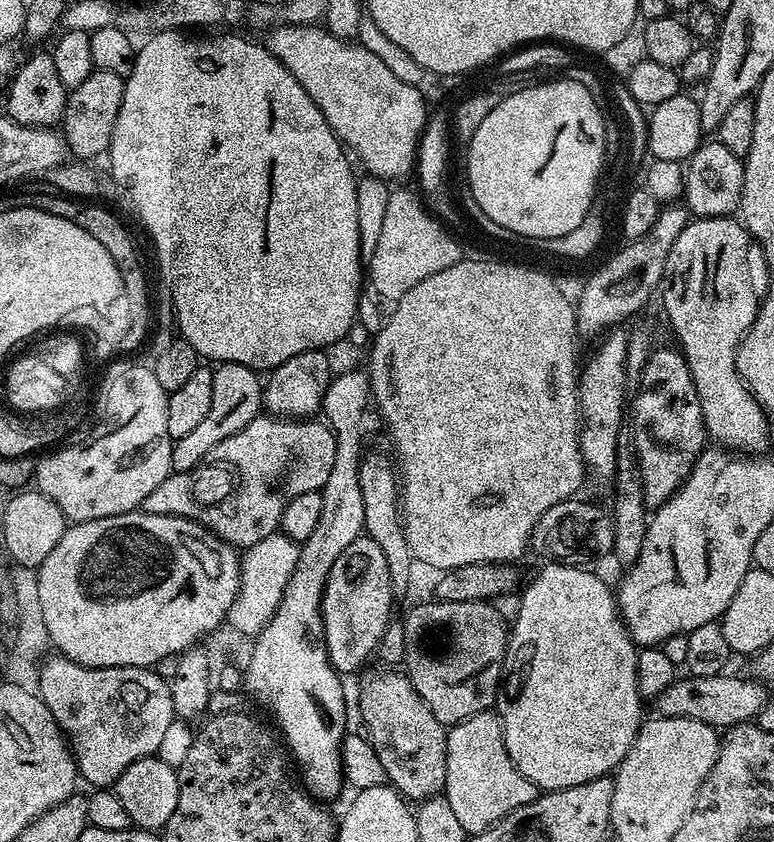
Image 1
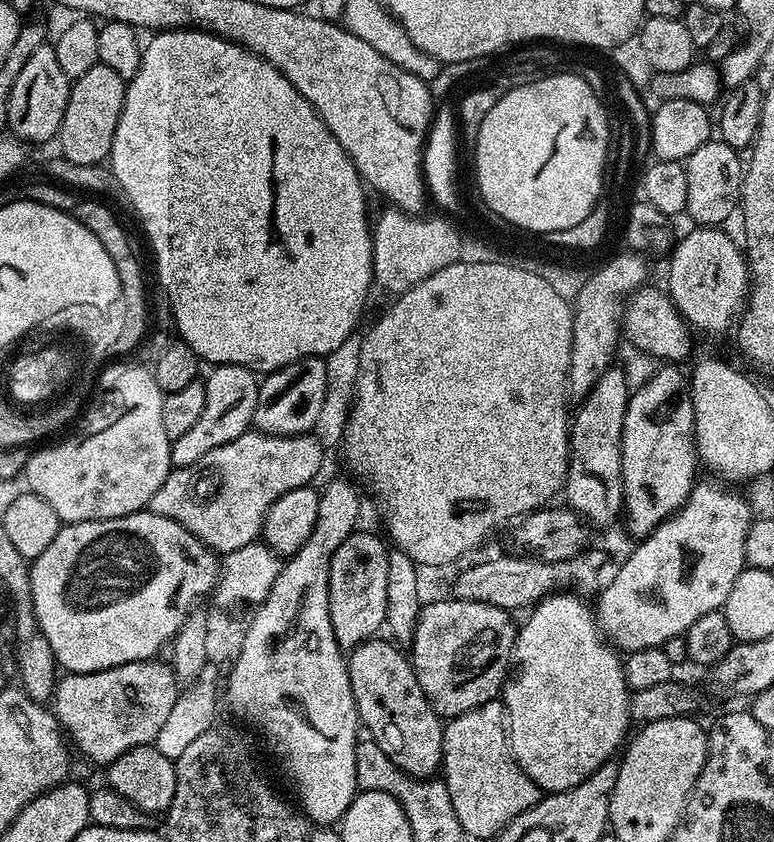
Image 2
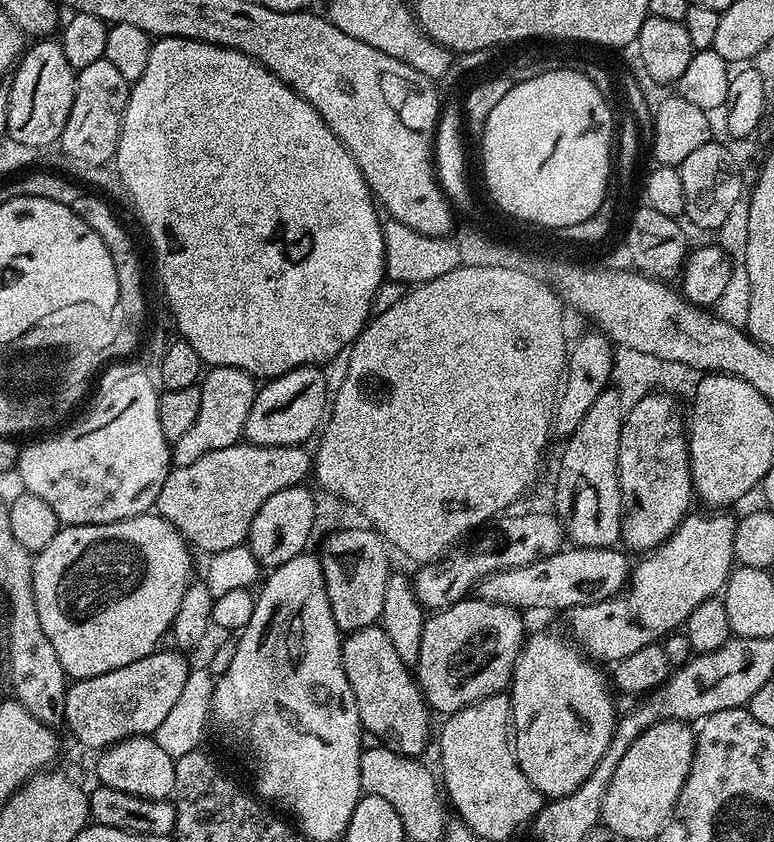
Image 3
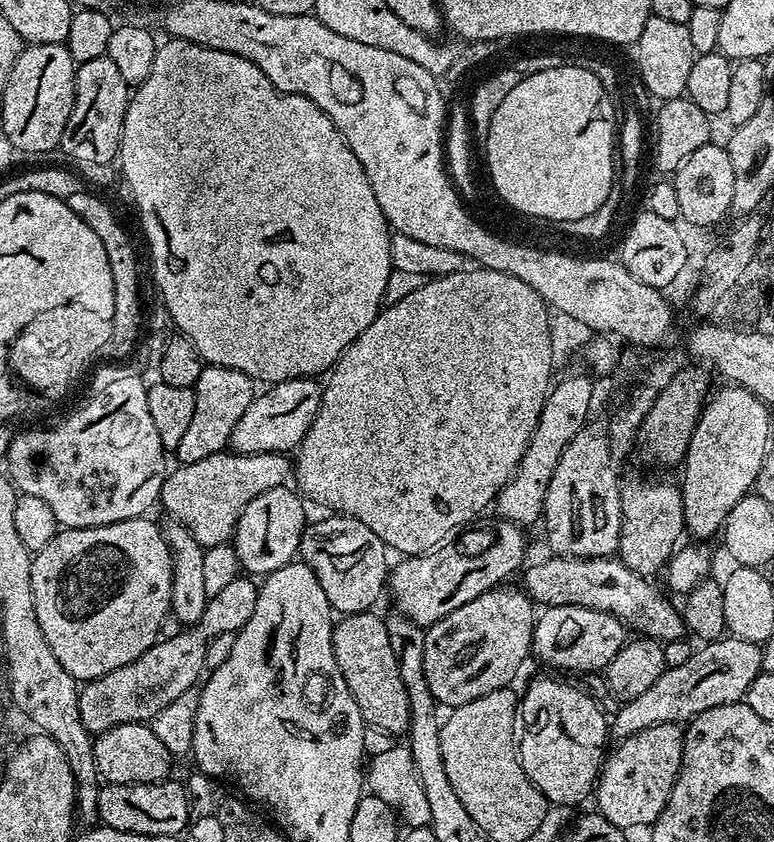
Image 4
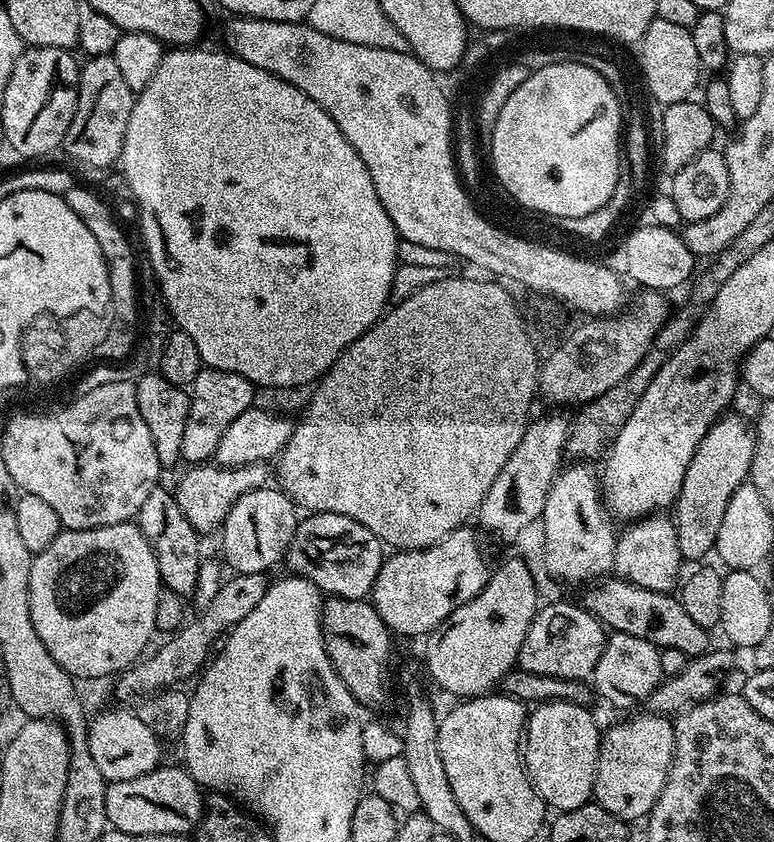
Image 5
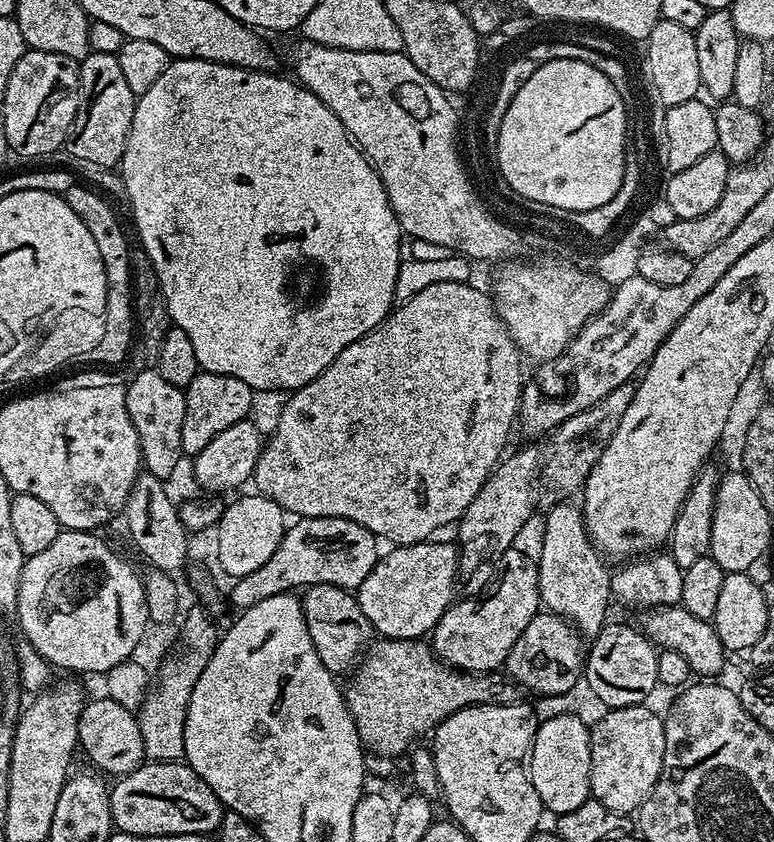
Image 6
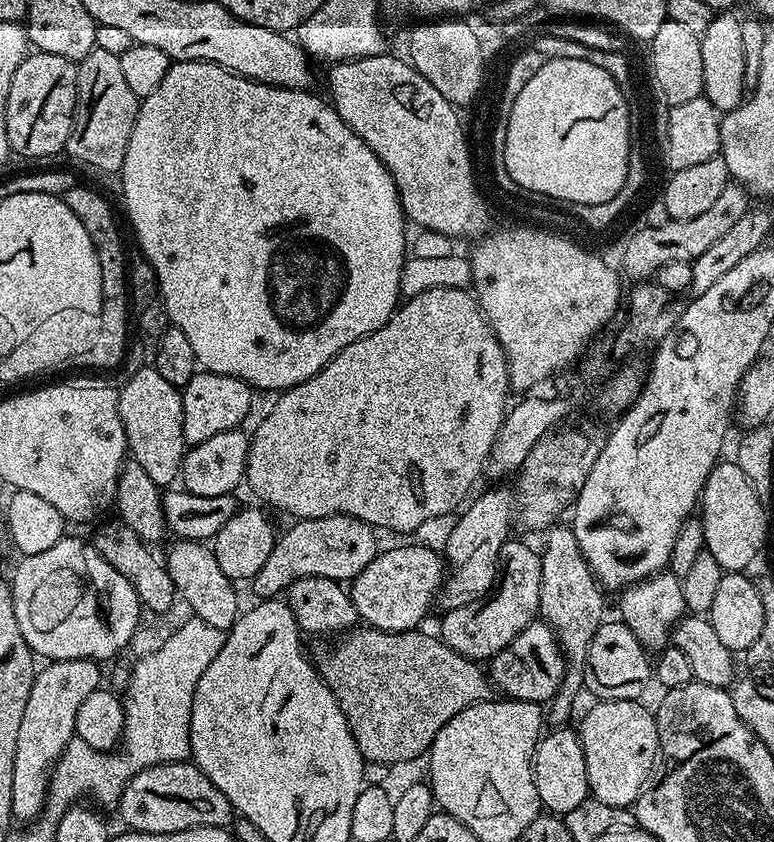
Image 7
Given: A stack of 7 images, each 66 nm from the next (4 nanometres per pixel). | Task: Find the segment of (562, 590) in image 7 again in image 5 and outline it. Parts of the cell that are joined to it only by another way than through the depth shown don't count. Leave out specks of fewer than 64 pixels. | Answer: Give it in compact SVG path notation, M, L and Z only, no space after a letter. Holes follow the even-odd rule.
M572 462L569 468L567 465L557 472L550 494L546 494L542 517L545 570L564 584L579 586L591 585L612 572L618 535L617 529L612 529L613 517L604 507L597 473L584 464L587 463Z

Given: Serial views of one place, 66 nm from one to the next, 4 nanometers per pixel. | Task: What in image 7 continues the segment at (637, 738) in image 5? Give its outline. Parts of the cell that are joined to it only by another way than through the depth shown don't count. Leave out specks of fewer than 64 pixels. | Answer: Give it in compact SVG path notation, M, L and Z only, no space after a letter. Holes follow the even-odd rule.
M601 700L580 720L578 735L582 754L586 758L586 778L591 799L606 802L606 806L631 809L649 783L648 775L661 755L658 726L653 709L643 708L640 700Z

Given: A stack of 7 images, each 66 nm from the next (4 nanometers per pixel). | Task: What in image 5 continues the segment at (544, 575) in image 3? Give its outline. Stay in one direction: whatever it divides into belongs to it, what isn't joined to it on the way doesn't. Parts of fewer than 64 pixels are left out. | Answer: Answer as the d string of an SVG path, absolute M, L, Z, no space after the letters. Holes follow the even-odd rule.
M601 578L591 586L585 587L583 592L583 607L587 608L605 629L646 638L646 642L659 649L682 650L682 654L689 658L701 656L709 651L709 629L692 621L690 614L682 610L682 602L675 595L646 590L619 578Z

